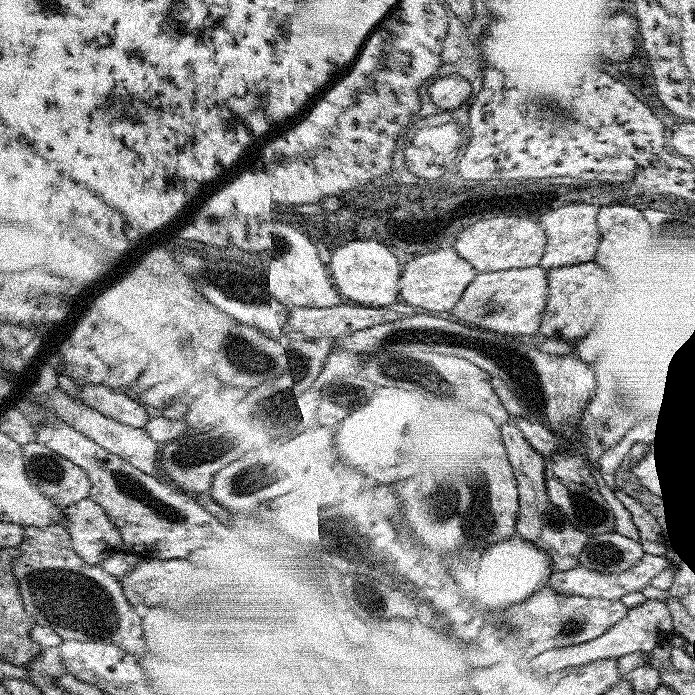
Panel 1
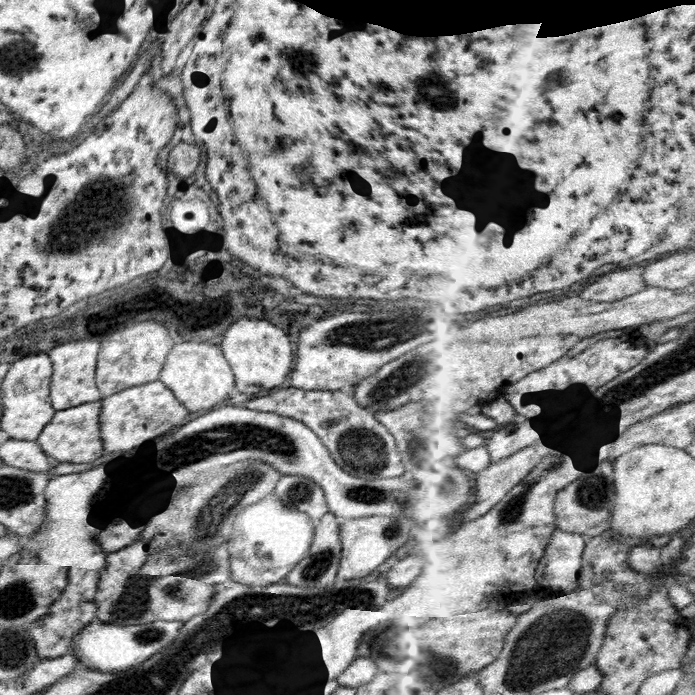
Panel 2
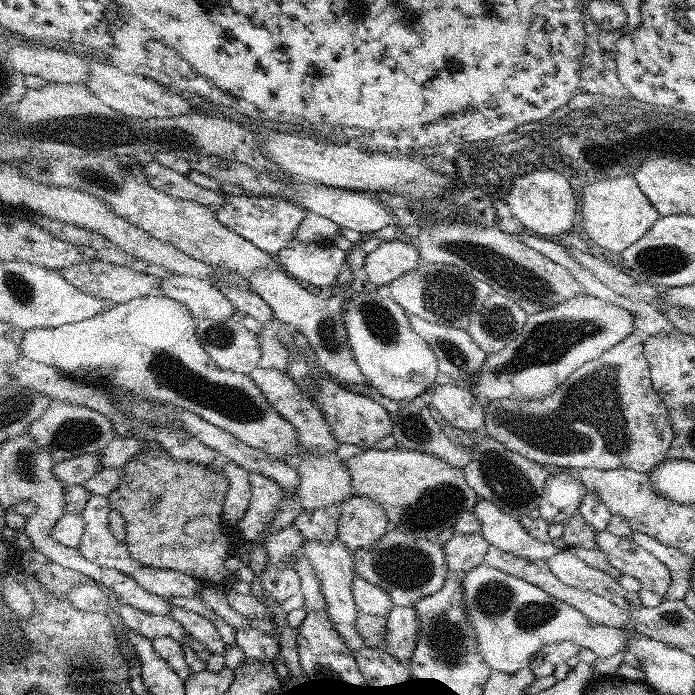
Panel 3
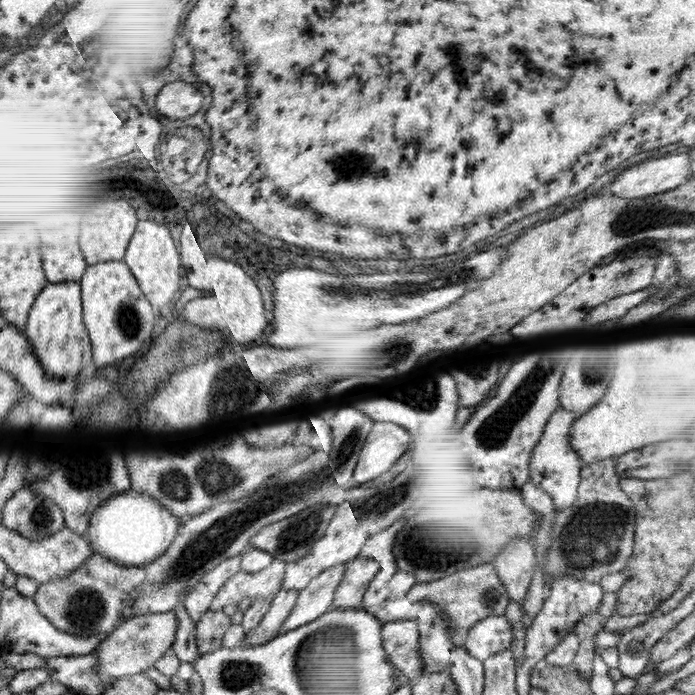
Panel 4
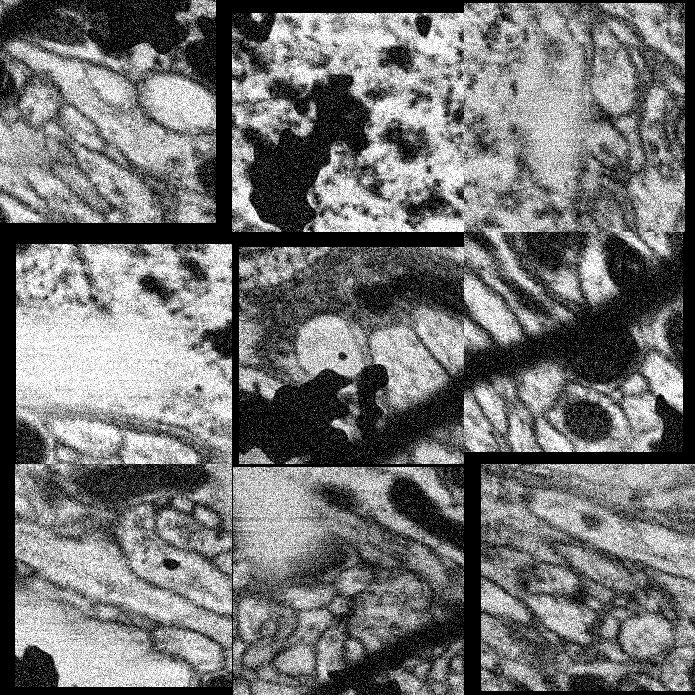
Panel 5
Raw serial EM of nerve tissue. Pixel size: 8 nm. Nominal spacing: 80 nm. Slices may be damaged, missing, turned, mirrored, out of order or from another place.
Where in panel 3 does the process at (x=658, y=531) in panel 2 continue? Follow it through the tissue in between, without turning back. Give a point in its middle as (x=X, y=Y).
(x=147, y=344)

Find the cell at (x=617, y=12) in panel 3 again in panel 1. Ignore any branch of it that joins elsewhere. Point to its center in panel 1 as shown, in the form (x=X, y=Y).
(x=450, y=93)

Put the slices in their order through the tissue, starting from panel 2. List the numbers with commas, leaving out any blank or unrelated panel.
2, 1, 4, 5, 3

